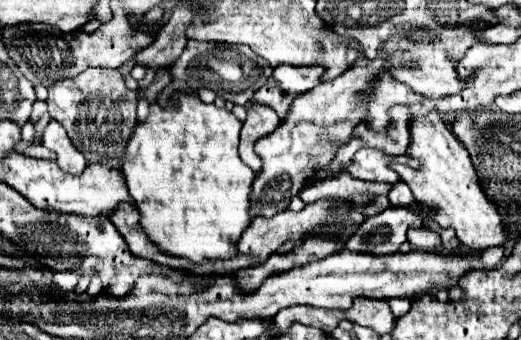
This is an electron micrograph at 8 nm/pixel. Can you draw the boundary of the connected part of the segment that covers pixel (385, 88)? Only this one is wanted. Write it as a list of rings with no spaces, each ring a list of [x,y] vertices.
[[[382,74],[376,82],[372,82],[370,90],[368,90],[368,118],[366,122],[370,122],[368,126],[376,132],[388,128],[388,110],[394,104],[412,104],[422,100],[422,96],[418,96],[416,92],[412,92],[406,84],[394,80],[390,74]]]

